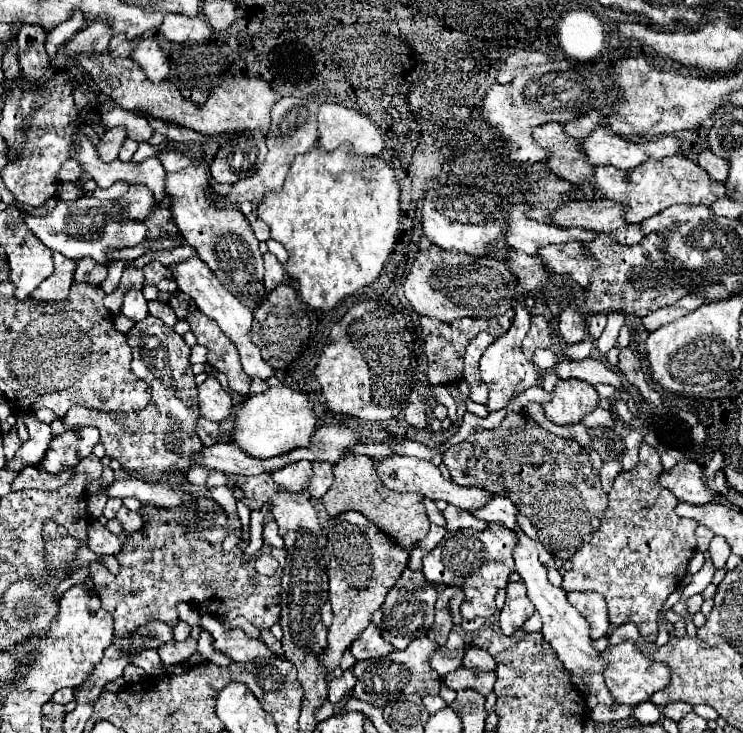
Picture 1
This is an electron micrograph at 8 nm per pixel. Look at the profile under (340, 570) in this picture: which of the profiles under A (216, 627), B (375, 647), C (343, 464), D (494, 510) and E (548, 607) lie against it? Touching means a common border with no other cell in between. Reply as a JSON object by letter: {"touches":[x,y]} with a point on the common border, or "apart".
{"A":"apart","B":{"touches":[358,636]},"C":{"touches":[372,524]},"D":"apart","E":"apart"}

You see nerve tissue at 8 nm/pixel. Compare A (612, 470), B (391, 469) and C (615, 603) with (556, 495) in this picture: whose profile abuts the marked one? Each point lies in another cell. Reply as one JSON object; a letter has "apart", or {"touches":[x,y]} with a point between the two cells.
{"A":{"touches":[601,486]},"B":{"touches":[472,486]},"C":{"touches":[593,530]}}

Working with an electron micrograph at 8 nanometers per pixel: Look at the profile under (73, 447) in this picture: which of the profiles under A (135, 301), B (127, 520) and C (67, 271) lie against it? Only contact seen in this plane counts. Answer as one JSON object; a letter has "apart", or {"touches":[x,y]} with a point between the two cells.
{"A":"apart","B":"apart","C":"apart"}

